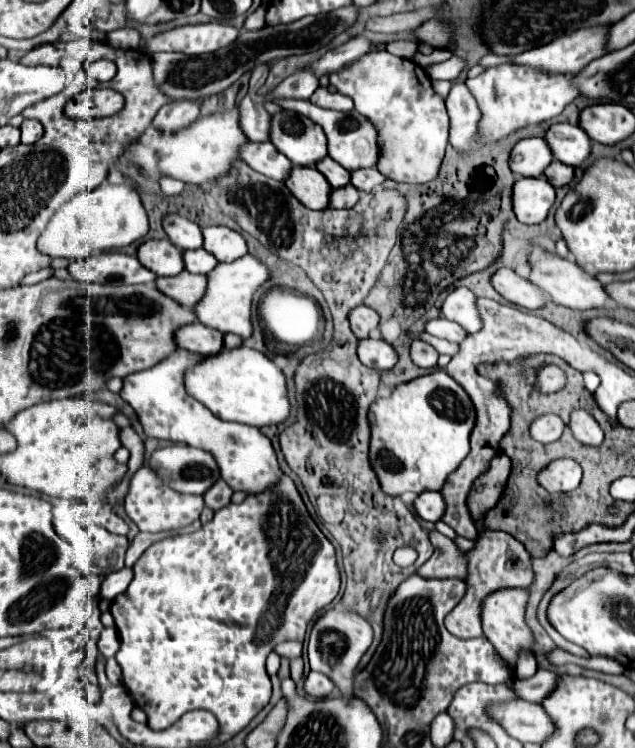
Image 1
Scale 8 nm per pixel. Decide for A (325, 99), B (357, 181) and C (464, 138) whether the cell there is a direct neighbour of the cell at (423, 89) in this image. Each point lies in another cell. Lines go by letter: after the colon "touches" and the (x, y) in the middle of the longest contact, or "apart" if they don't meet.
A: touches (347, 96)
B: touches (380, 173)
C: touches (448, 120)

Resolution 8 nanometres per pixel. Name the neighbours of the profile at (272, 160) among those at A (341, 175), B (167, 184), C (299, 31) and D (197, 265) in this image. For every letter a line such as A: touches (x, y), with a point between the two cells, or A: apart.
A: apart
B: apart
C: apart
D: apart

